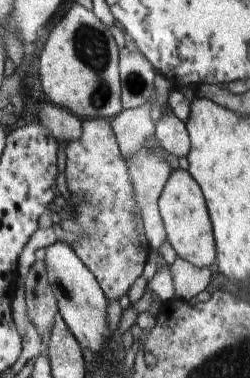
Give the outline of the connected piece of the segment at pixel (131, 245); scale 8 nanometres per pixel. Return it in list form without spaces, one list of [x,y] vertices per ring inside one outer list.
[[[106,118],[83,119],[82,132],[81,138],[69,142],[65,149],[65,178],[70,194],[83,198],[74,217],[85,229],[85,236],[68,244],[93,273],[108,302],[119,301],[141,276],[150,246],[141,210],[135,202],[131,176],[110,121]]]

